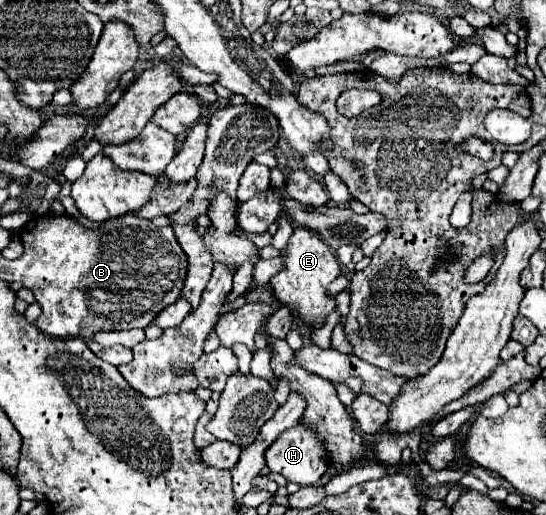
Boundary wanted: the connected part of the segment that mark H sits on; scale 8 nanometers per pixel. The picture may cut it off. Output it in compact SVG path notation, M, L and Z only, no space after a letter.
M303 424L283 432L267 448L265 460L271 472L279 472L287 482L299 486L315 486L327 470L323 448Z

